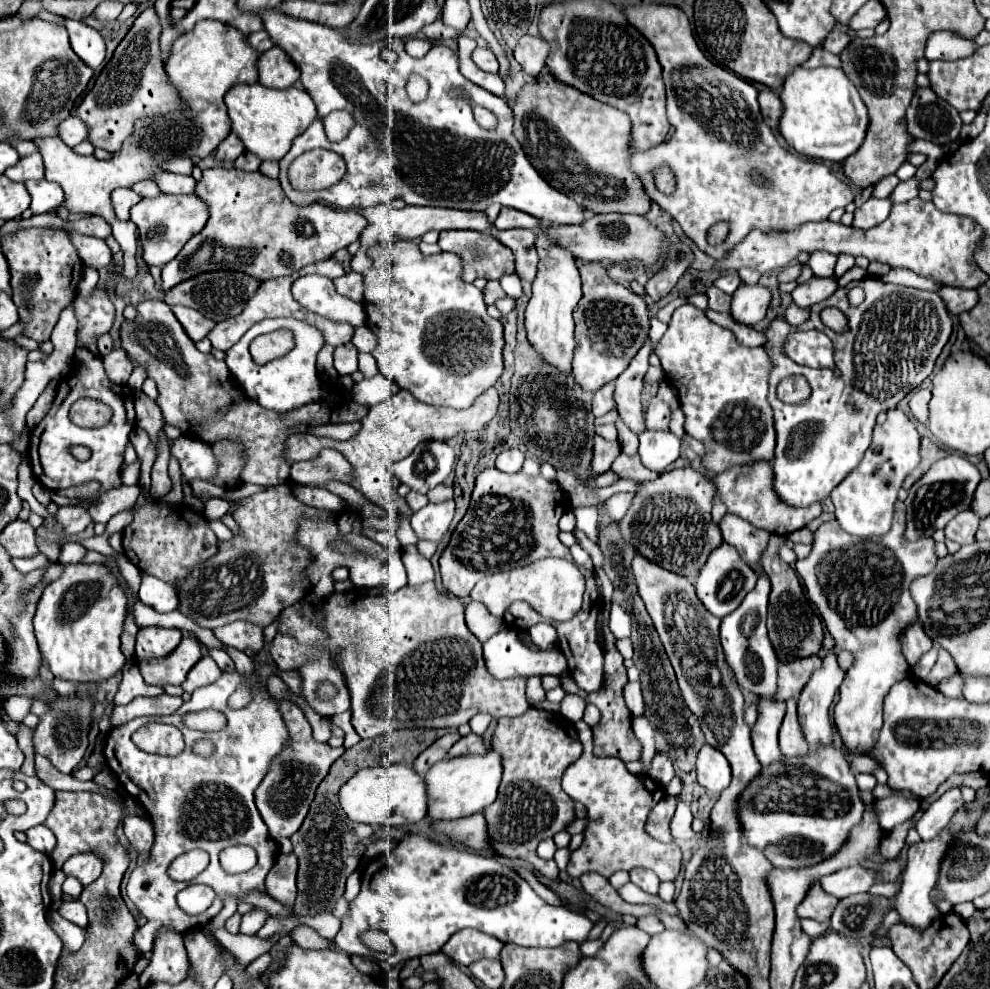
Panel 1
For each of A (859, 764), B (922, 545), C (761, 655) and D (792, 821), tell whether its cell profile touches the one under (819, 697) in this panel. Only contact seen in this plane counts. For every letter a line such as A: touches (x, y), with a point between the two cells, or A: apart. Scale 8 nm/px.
A: apart
B: touches (842, 682)
C: apart
D: touches (819, 745)

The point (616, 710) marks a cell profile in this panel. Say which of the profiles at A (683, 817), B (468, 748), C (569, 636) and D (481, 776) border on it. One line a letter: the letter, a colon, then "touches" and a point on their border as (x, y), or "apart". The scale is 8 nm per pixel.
A: apart
B: apart
C: touches (604, 663)
D: apart

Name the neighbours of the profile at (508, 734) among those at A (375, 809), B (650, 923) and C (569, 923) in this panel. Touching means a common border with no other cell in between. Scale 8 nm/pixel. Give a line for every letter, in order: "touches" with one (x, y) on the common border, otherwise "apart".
A: apart
B: apart
C: touches (500, 857)

